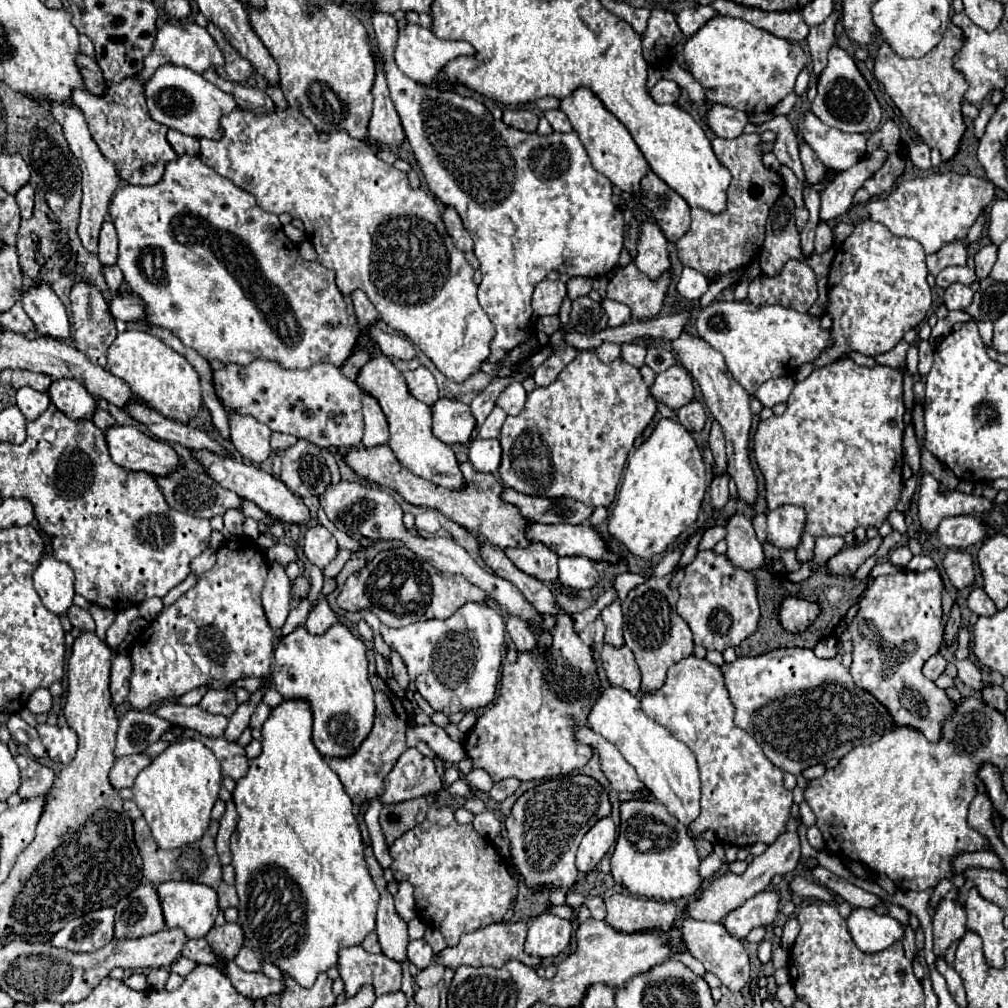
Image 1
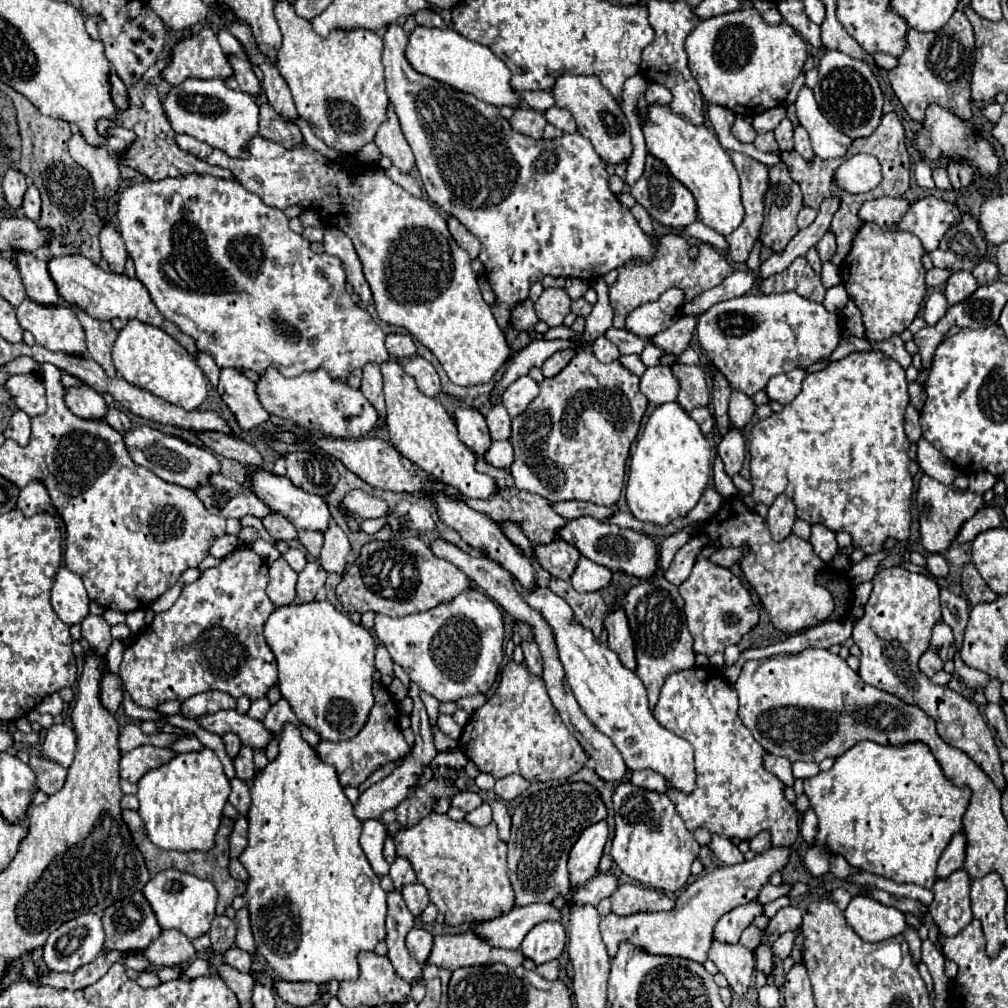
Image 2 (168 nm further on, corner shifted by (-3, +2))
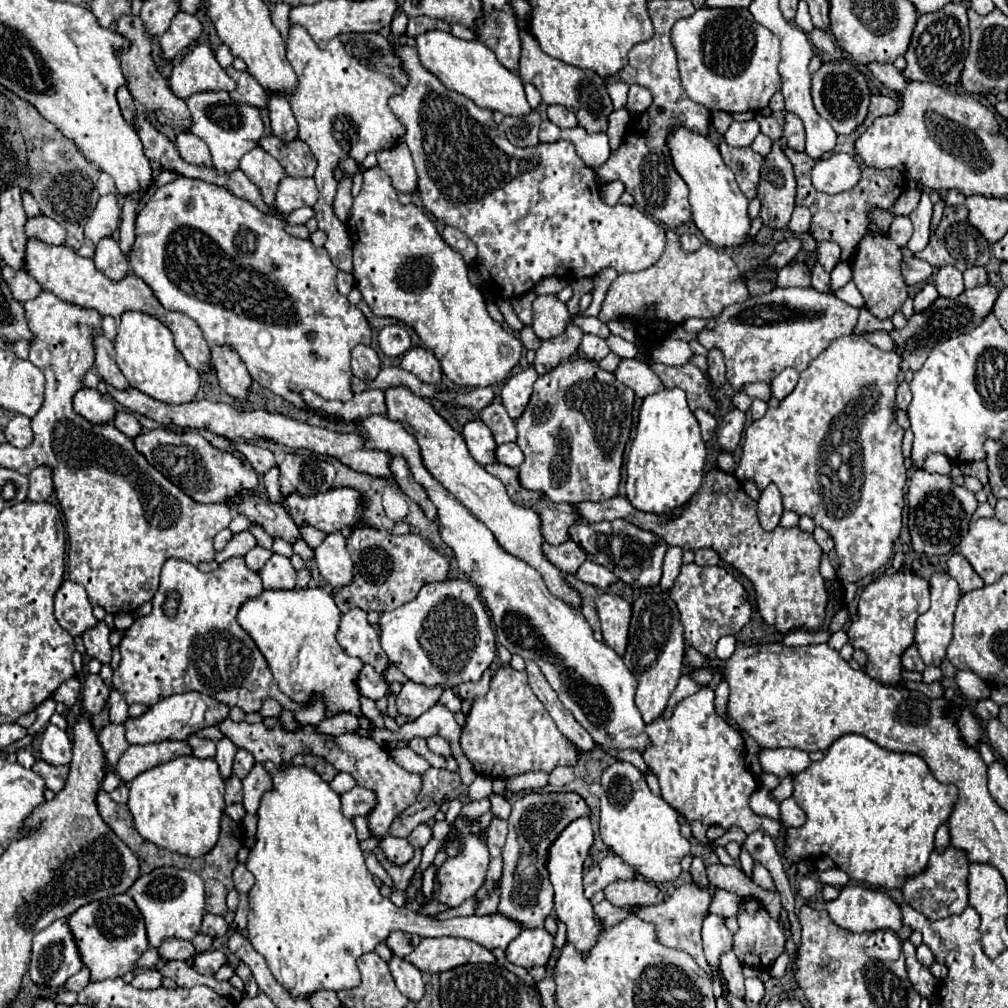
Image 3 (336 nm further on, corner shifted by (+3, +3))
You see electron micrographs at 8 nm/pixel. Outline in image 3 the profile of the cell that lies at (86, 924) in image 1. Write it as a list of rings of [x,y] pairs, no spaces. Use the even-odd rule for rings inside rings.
[[[56,920],[40,930],[32,940],[30,978],[38,986],[62,988],[70,976],[82,968],[82,960],[68,928],[68,922]]]

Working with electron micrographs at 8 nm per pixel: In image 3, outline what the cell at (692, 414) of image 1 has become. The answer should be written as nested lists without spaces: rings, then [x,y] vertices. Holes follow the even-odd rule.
[[[696,410],[694,412],[696,420],[700,422],[700,428],[702,428],[702,438],[708,442],[716,430],[716,418],[712,414],[708,414],[706,410]]]

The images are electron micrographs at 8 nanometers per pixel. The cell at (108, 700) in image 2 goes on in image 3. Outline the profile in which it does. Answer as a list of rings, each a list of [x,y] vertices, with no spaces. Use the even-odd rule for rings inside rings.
[[[90,674],[84,682],[84,696],[82,696],[82,704],[86,712],[98,714],[104,708],[108,694],[110,694],[110,688],[102,682],[102,678],[98,674]]]

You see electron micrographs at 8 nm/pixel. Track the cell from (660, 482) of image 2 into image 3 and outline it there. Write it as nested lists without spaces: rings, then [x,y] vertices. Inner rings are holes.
[[[664,388],[652,396],[646,396],[640,406],[636,438],[632,440],[632,448],[626,460],[626,498],[630,504],[642,512],[666,514],[680,506],[684,506],[700,488],[704,478],[706,464],[706,444],[700,436],[698,420],[686,402],[686,392],[682,388]]]

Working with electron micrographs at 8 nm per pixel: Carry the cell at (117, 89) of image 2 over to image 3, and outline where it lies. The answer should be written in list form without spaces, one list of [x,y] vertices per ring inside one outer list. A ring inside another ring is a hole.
[[[122,86],[122,88],[118,90],[118,104],[120,104],[120,110],[122,110],[124,120],[130,124],[130,122],[134,120],[134,116],[136,116],[136,102],[134,102],[134,98],[130,96],[130,92],[128,92],[126,86]]]

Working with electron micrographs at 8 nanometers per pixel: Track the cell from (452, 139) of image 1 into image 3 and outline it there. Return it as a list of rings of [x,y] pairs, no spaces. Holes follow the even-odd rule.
[[[396,46],[396,54],[402,58],[402,66],[404,70],[410,74],[410,84],[404,88],[402,94],[392,96],[390,98],[390,108],[392,112],[402,120],[402,124],[406,126],[406,136],[404,142],[408,144],[412,158],[414,158],[414,166],[418,172],[418,190],[420,190],[420,198],[424,208],[436,218],[440,220],[444,226],[454,226],[458,230],[462,230],[478,248],[478,272],[480,276],[494,276],[494,288],[498,290],[498,296],[512,296],[512,294],[524,294],[528,290],[532,290],[542,278],[546,276],[560,276],[566,278],[566,282],[572,282],[576,278],[592,278],[594,274],[598,274],[602,268],[612,266],[618,274],[622,272],[638,272],[638,270],[646,270],[652,264],[658,262],[658,258],[664,252],[664,244],[666,244],[666,230],[662,224],[656,224],[650,216],[642,214],[640,210],[636,210],[634,206],[608,206],[602,202],[600,192],[598,192],[598,184],[596,184],[596,176],[594,170],[588,168],[580,156],[574,150],[574,144],[570,140],[558,140],[554,144],[538,144],[532,148],[516,148],[508,142],[506,134],[496,126],[496,122],[492,120],[492,112],[486,108],[478,108],[470,98],[456,94],[454,90],[448,90],[432,72],[428,72],[422,62],[416,56],[416,50],[410,46]]]

